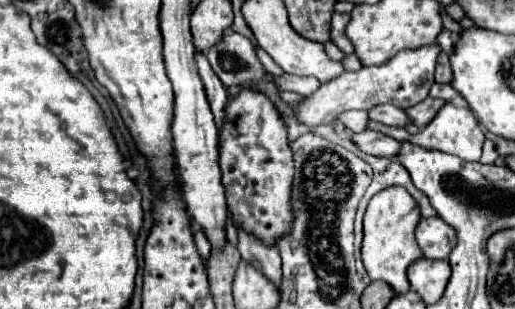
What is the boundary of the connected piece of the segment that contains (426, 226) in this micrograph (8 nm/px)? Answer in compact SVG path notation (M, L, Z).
M422 218L416 226L416 240L422 248L422 254L430 260L448 258L456 238L454 230L442 218Z

